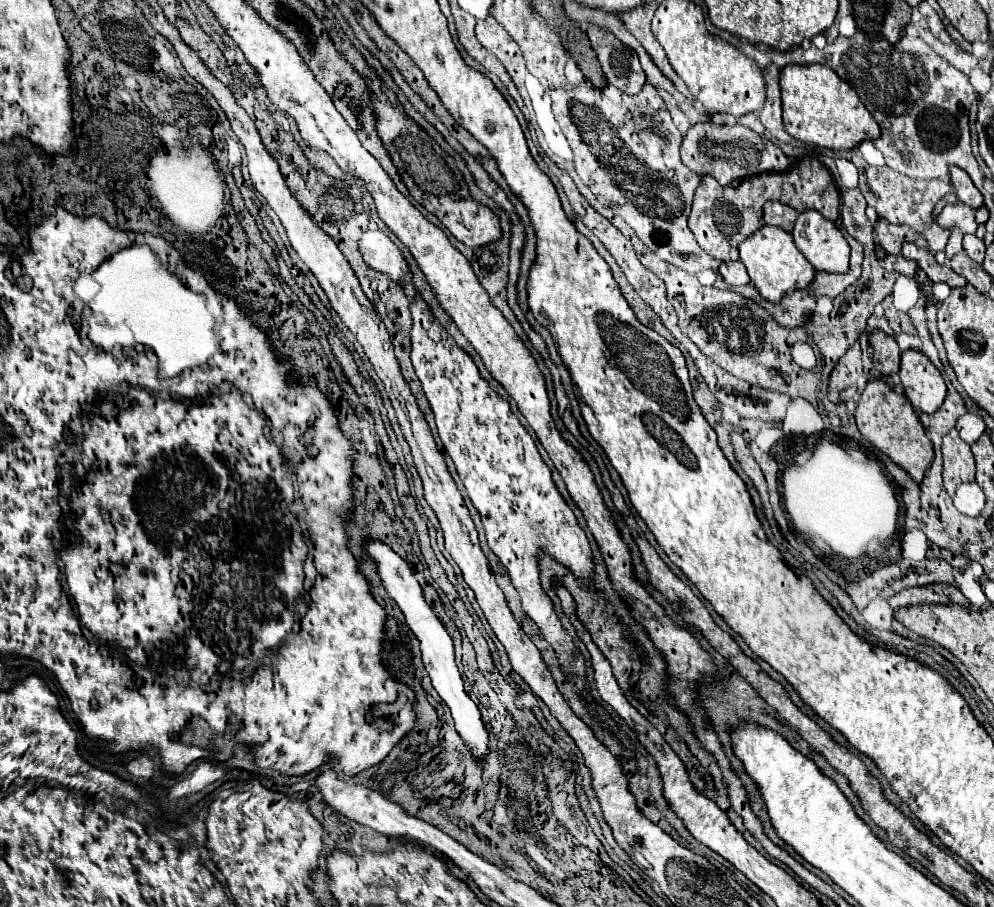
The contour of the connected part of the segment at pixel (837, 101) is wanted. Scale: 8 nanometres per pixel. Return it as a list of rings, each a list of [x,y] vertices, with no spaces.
[[[786,66],[780,72],[780,90],[784,108],[784,128],[792,138],[830,150],[848,150],[864,140],[874,140],[880,136],[876,120],[864,108],[858,94],[828,66]]]

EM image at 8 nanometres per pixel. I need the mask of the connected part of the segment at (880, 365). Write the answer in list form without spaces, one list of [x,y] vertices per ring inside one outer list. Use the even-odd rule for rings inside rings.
[[[876,330],[870,334],[870,346],[874,350],[872,352],[872,364],[880,374],[890,376],[890,374],[898,372],[900,350],[898,350],[898,344],[892,336],[884,334],[882,330]]]

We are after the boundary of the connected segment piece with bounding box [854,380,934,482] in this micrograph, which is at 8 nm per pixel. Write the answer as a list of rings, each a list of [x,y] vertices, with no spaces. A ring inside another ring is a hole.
[[[870,380],[864,392],[860,394],[860,402],[856,408],[856,424],[860,434],[882,454],[888,454],[896,466],[906,470],[914,482],[922,482],[926,470],[930,468],[934,460],[932,442],[926,436],[926,430],[922,428],[922,422],[918,414],[914,412],[912,404],[904,394],[894,392],[884,380]]]

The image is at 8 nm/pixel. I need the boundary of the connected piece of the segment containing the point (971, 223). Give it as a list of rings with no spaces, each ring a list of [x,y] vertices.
[[[966,204],[944,206],[942,214],[936,216],[936,222],[944,228],[960,228],[964,234],[974,234],[978,228],[974,220],[974,208],[968,208]]]

